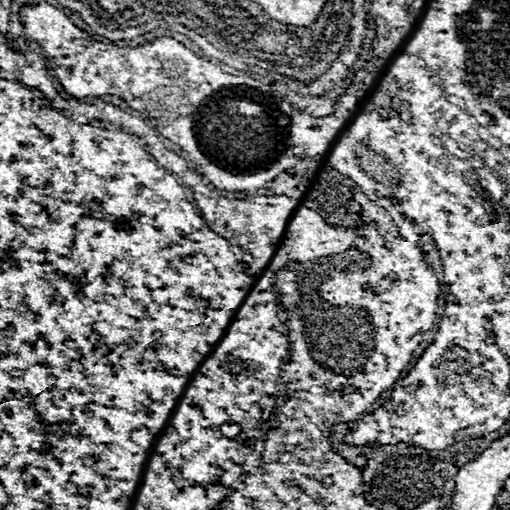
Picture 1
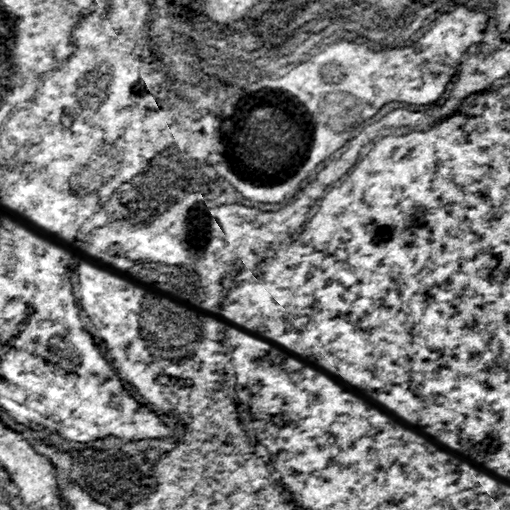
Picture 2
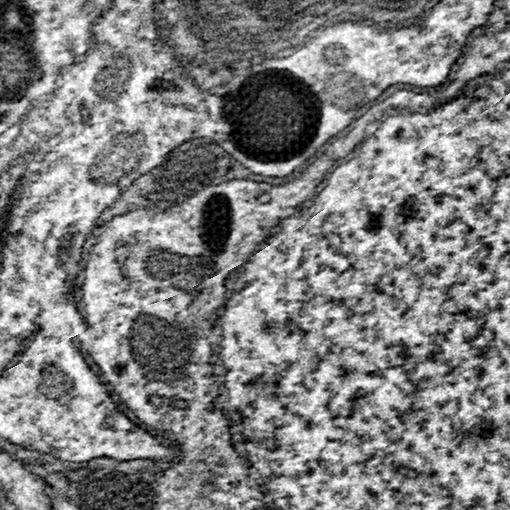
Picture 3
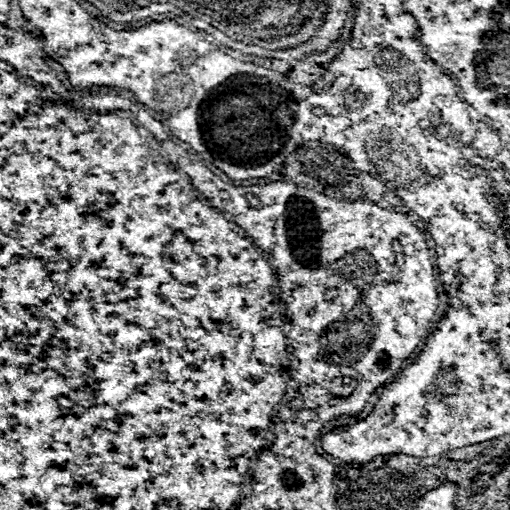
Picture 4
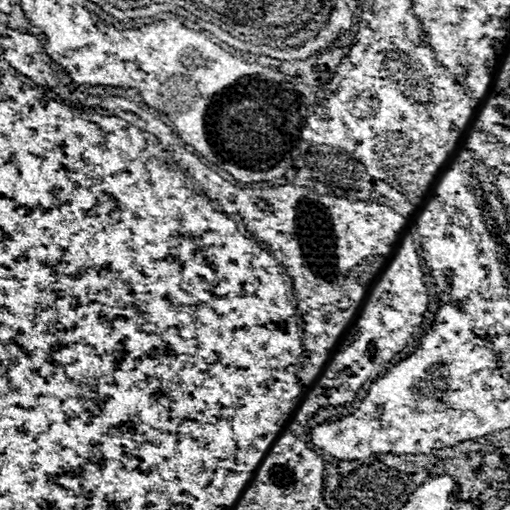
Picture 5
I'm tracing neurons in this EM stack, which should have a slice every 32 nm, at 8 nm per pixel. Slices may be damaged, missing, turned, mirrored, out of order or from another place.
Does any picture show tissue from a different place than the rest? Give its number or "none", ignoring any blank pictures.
none

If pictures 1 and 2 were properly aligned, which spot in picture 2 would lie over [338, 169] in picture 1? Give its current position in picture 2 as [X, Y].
[135, 174]

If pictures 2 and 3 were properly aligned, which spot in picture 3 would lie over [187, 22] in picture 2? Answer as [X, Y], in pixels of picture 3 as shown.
[190, 6]

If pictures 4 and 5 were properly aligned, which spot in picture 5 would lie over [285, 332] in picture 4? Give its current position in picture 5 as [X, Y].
[299, 339]

